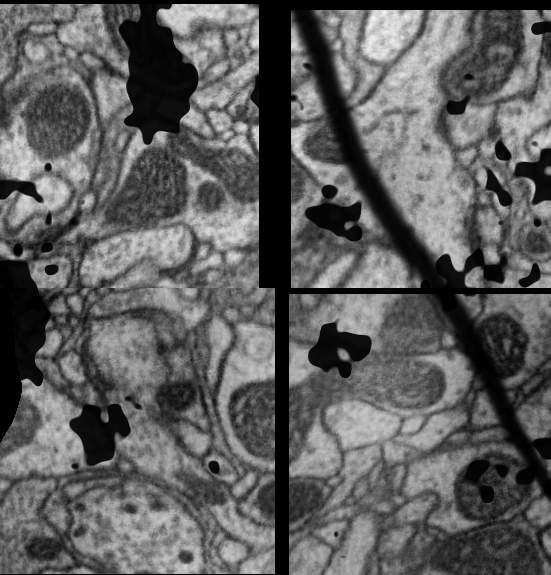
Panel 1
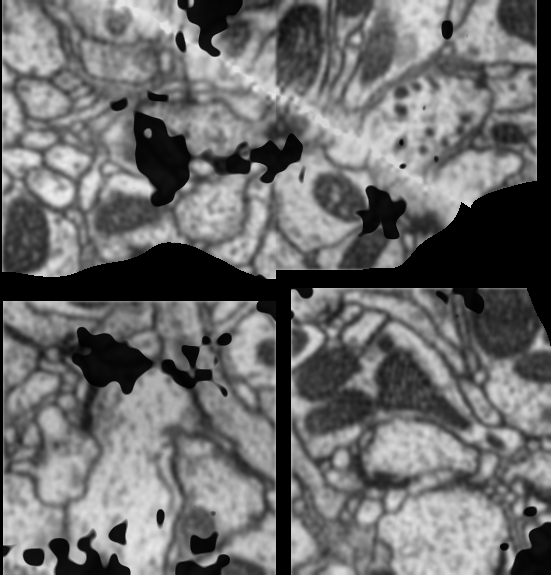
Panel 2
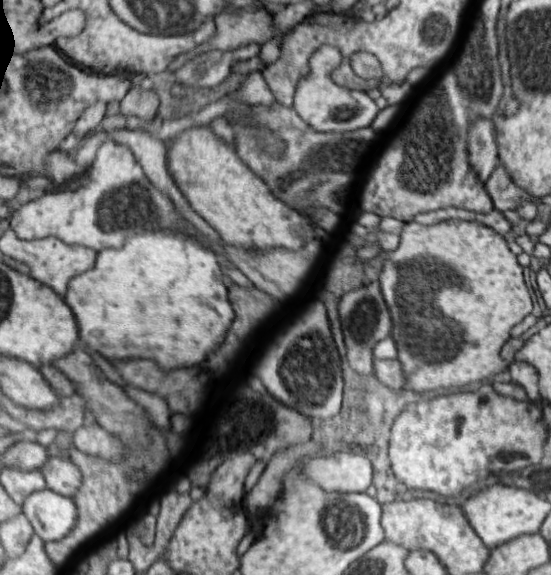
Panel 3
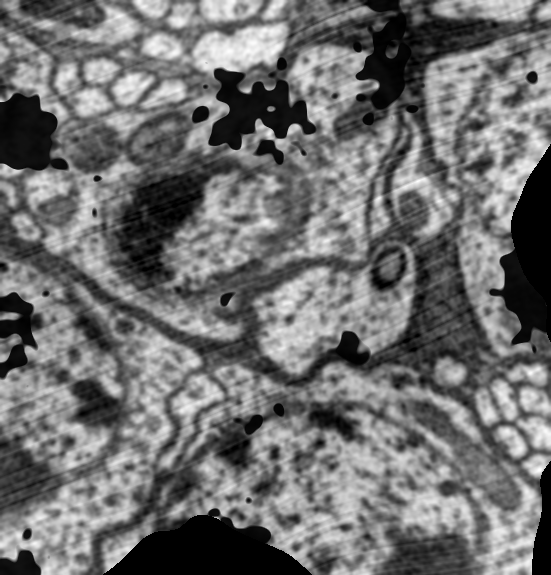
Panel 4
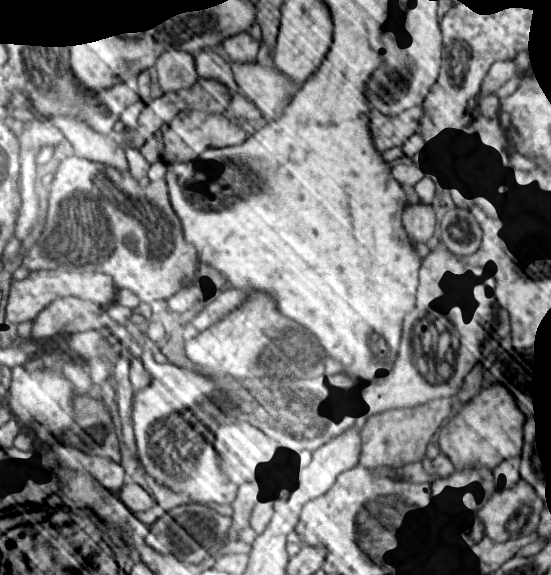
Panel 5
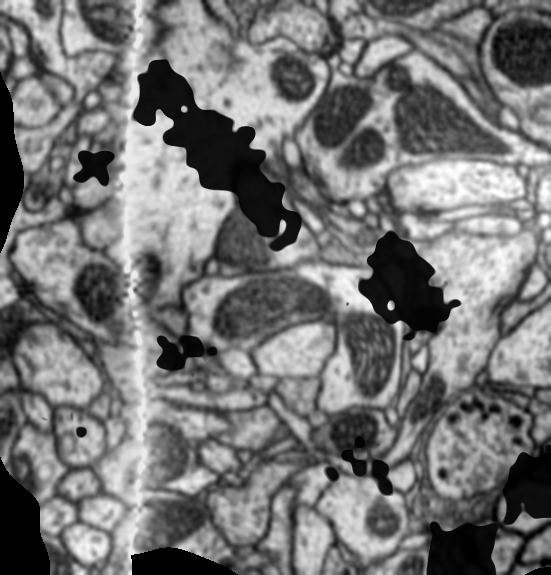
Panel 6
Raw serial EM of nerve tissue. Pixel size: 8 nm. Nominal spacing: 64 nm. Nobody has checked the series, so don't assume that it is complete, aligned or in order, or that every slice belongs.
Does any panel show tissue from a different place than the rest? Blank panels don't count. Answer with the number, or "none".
4

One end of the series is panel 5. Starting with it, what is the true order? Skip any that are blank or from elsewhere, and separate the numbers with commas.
5, 1, 6, 2, 3

